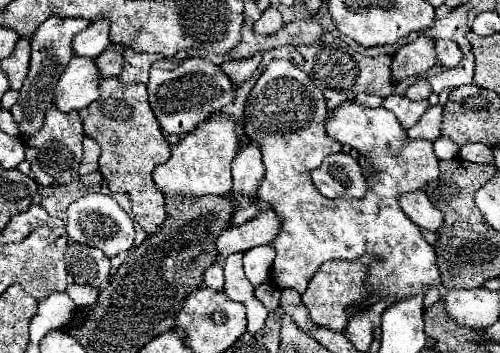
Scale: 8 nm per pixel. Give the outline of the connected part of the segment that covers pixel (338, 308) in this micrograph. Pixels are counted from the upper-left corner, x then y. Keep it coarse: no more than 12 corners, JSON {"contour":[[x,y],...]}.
{"contour":[[372,255],[328,261],[302,301],[314,323],[346,329],[344,307],[364,303]]}

